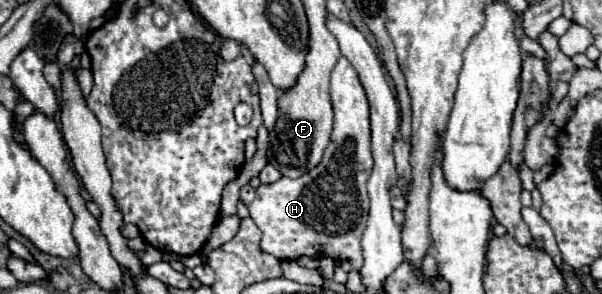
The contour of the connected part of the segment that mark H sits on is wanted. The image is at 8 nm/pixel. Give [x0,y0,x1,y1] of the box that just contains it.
[248,57,372,267]

